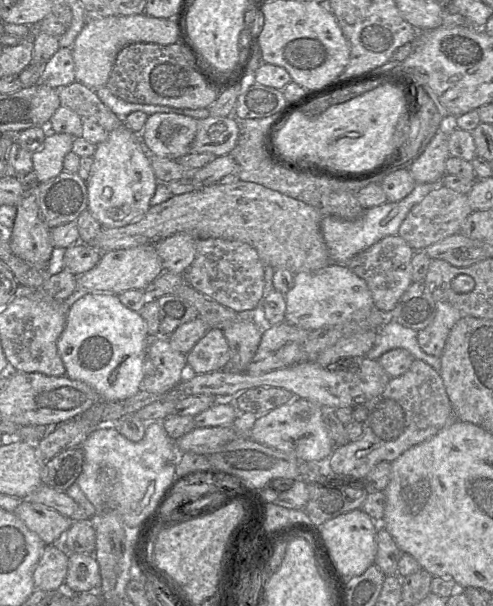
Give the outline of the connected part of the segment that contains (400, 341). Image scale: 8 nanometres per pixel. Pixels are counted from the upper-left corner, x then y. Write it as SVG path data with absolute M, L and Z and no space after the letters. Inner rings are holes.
M386 319L378 329L375 344L365 357L378 360L387 351L402 348L409 351L415 359L424 361L440 373L440 357L429 355L421 349L417 332L393 320Z

